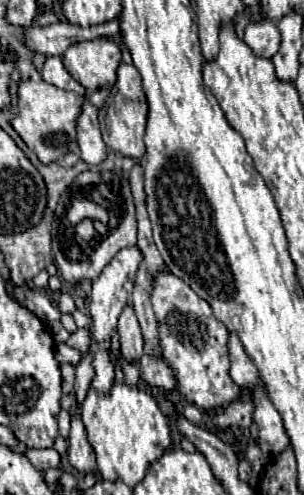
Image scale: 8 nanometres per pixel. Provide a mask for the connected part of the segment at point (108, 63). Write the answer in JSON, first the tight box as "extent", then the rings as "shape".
{"extent":[63,37,121,93],"shape":[[[107,37],[71,45],[63,55],[65,69],[87,89],[87,93],[93,93],[103,85],[113,87],[119,63],[121,49]]]}

